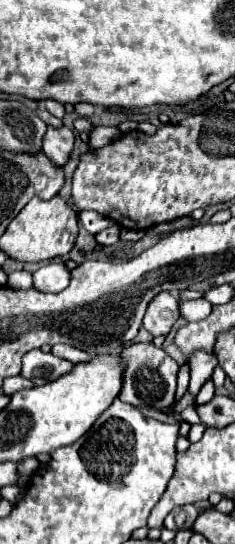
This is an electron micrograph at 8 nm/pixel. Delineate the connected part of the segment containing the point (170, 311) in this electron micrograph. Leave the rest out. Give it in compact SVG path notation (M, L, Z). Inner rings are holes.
M158 294L150 302L142 324L152 336L160 336L160 334L166 336L172 324L178 320L178 316L180 316L178 300L172 294Z

